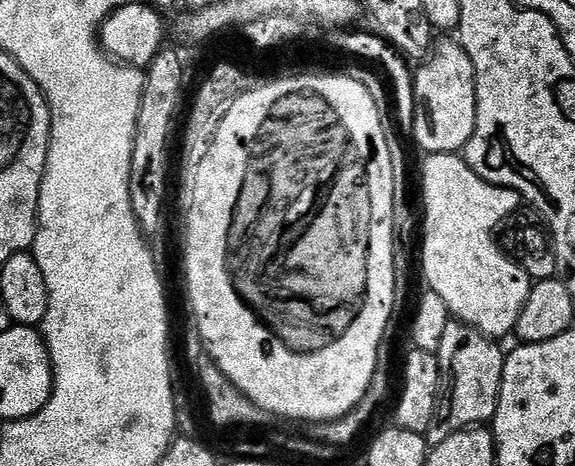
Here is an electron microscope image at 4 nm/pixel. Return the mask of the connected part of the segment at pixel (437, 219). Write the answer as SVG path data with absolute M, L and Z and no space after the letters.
M434 152L423 159L425 285L446 302L455 319L493 338L511 337L534 282L520 263L496 245L492 231L522 204L522 197L486 182L459 155Z

